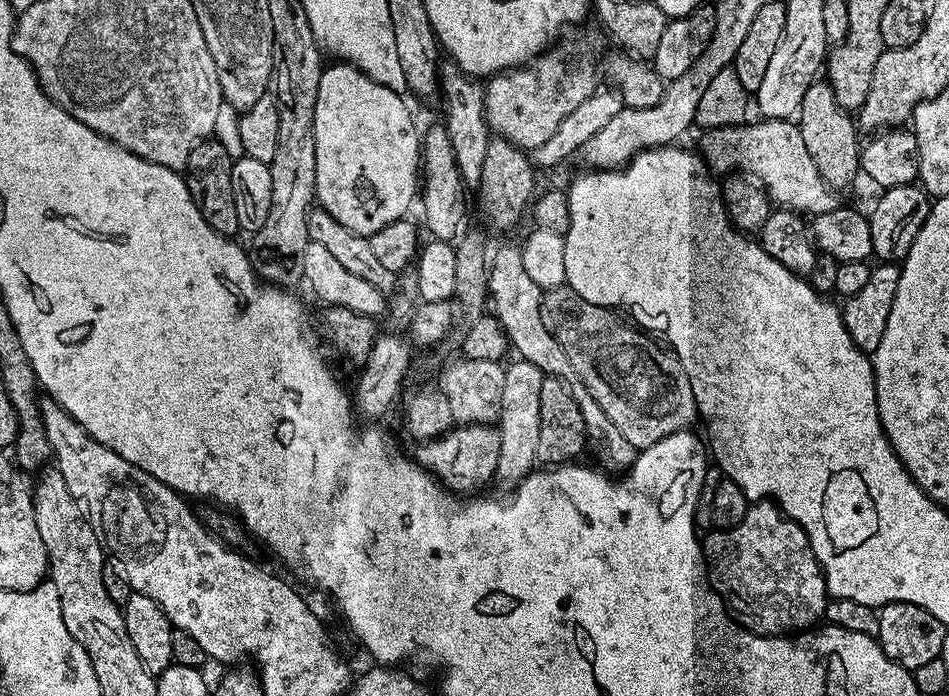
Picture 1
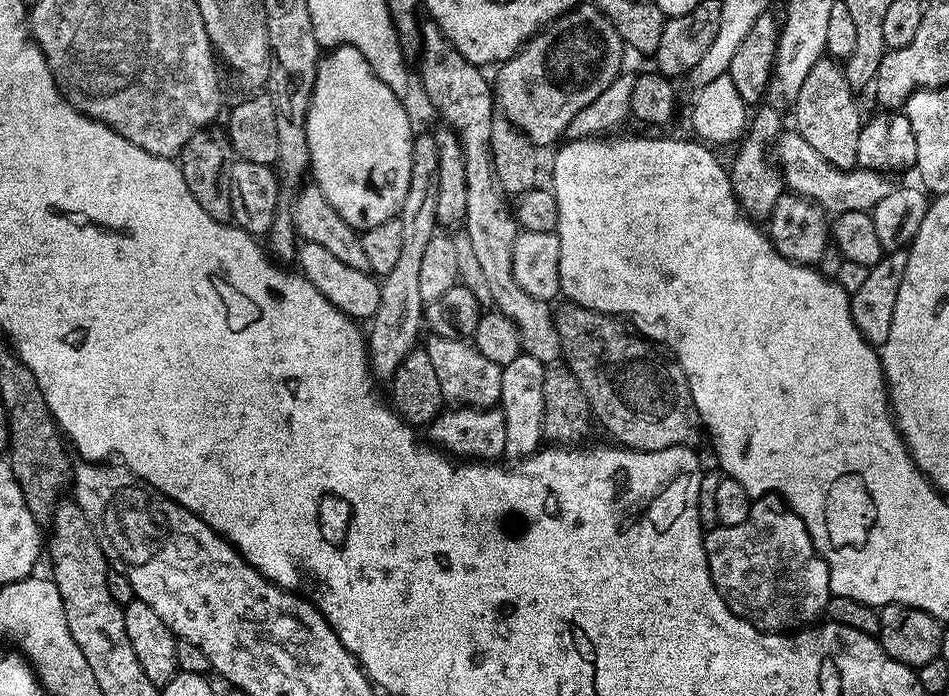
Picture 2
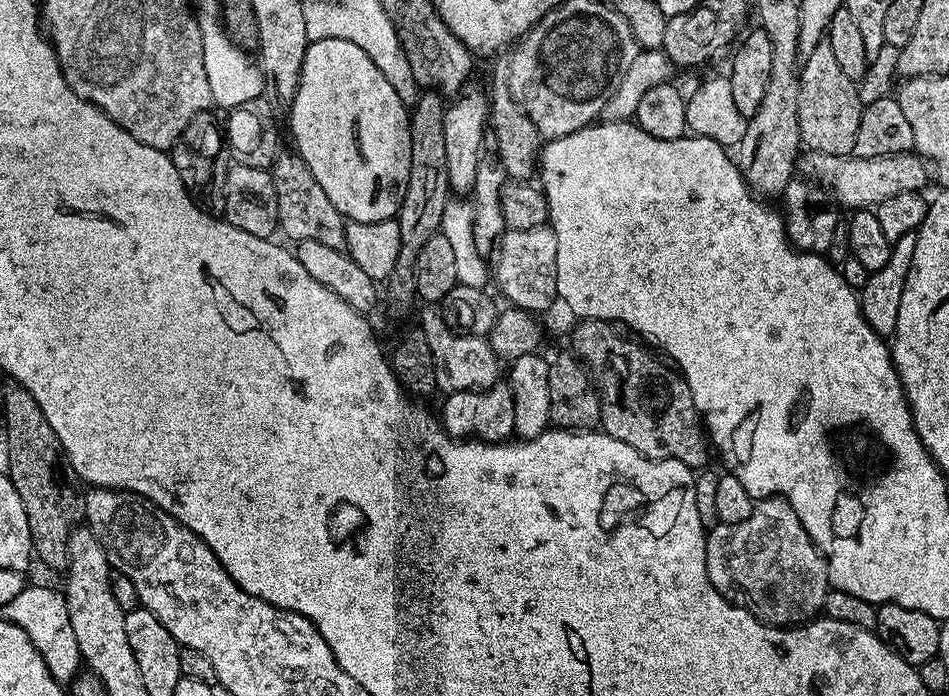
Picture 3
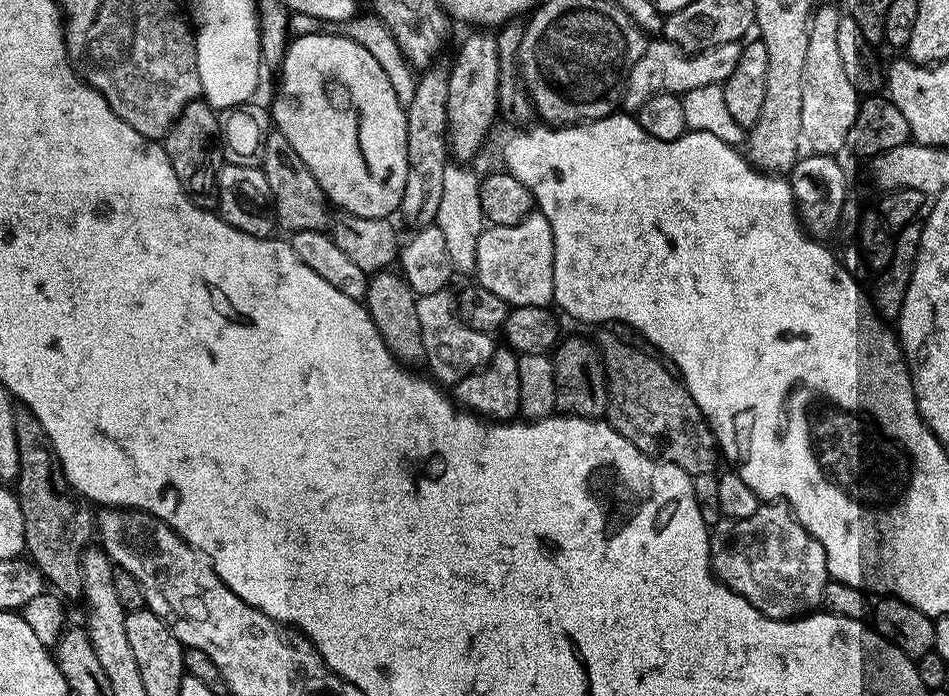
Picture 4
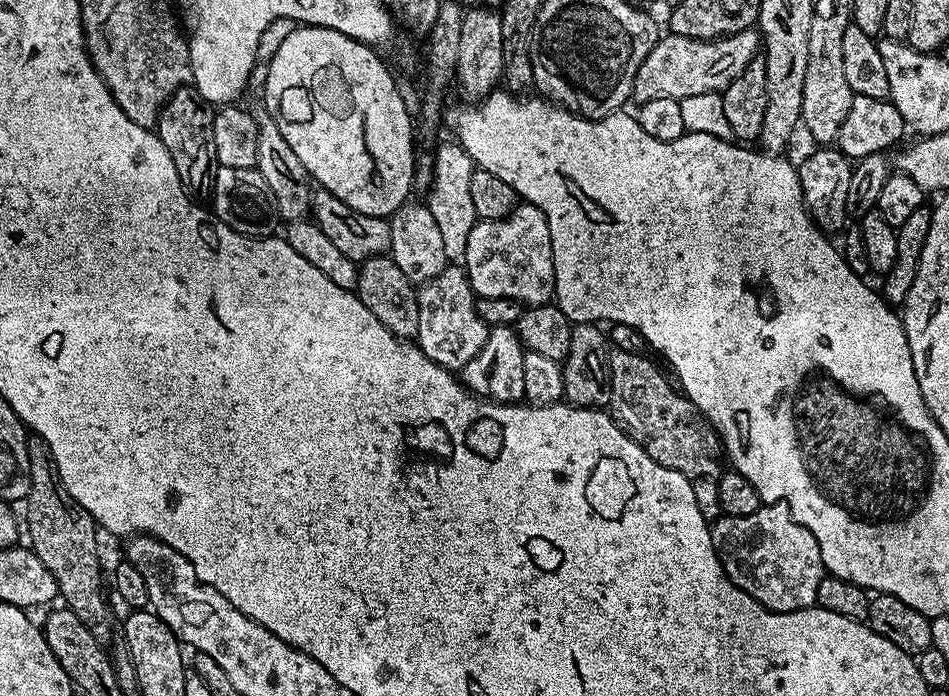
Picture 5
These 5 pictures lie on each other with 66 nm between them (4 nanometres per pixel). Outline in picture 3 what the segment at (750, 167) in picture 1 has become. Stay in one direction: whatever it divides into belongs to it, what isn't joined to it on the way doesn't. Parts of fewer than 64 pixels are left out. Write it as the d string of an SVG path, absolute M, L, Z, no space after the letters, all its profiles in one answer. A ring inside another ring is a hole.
M808 150L799 157L798 168L807 179L827 189L831 199L833 196L847 210L872 210L886 198L895 198L907 192L920 192L923 189L924 172L926 176L925 161L912 152L862 158L855 154L835 156Z

